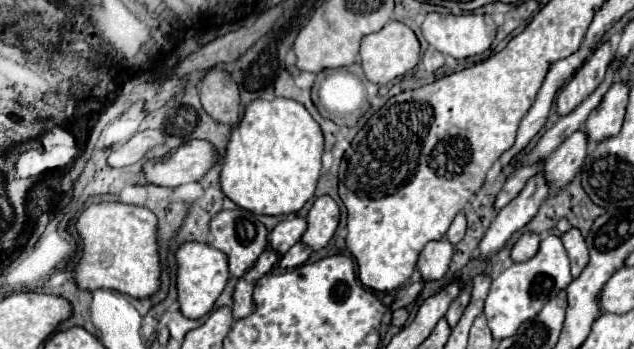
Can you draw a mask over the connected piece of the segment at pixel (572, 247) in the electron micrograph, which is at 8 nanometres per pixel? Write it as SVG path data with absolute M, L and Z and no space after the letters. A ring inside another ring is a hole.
M571 228L569 232L561 234L561 240L563 240L563 246L565 246L565 250L569 254L569 260L571 260L571 274L579 276L579 272L589 262L589 252L587 252L585 238L581 236L581 232L577 232L577 228Z

